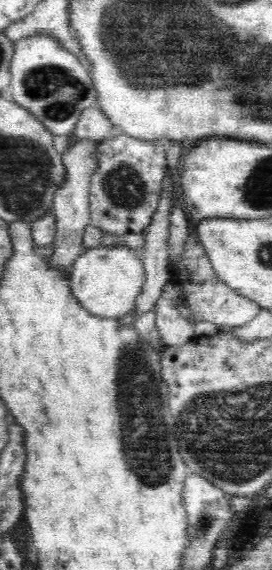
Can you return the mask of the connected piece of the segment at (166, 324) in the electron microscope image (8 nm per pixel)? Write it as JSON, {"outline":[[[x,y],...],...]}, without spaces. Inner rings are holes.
{"outline":[[[168,283],[163,288],[163,295],[158,299],[155,305],[155,323],[158,333],[161,335],[160,341],[165,346],[179,346],[188,343],[194,339],[193,334],[190,333],[189,324],[186,318],[180,314],[178,307],[182,305],[181,293],[179,293],[178,287]]]}

